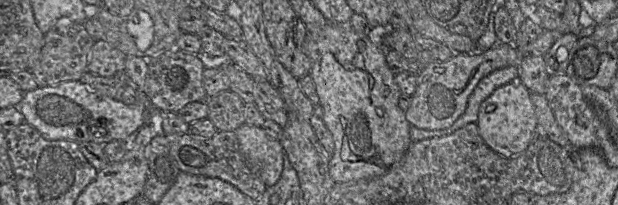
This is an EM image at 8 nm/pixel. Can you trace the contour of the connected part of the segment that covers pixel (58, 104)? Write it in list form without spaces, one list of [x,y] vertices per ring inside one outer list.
[[[80,80],[37,87],[25,92],[18,109],[25,122],[46,139],[77,143],[94,142],[104,145],[113,140],[130,141],[148,121],[147,108],[126,105],[115,98],[92,91]]]

